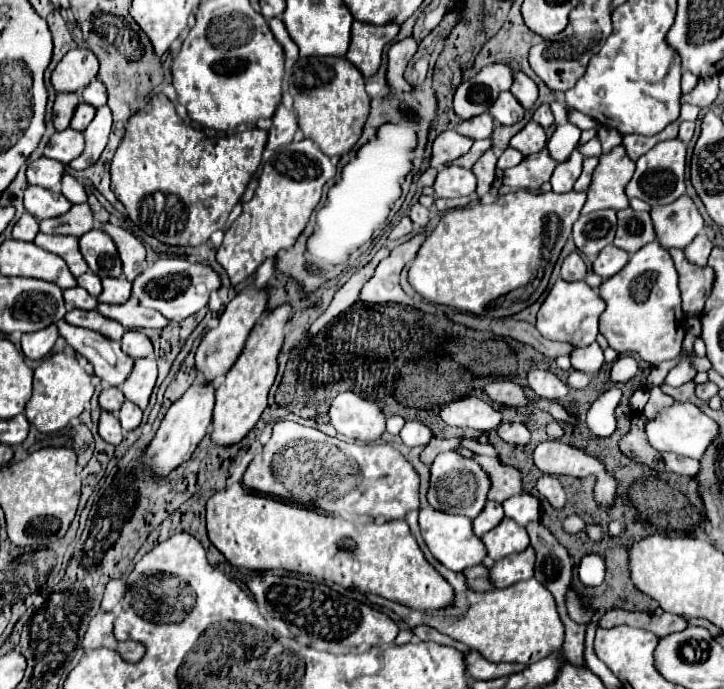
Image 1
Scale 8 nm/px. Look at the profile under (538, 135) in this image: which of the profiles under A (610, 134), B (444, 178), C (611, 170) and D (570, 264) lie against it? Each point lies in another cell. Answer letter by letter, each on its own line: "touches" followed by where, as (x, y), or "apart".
A: apart
B: apart
C: apart
D: apart

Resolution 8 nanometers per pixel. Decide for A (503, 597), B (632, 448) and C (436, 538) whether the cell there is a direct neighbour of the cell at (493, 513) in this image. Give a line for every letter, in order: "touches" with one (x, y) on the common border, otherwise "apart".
A: apart
B: apart
C: touches (472, 530)

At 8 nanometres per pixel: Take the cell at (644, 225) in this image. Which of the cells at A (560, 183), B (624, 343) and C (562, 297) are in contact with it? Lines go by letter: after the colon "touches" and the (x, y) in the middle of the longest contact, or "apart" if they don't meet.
A: apart
B: touches (643, 245)
C: apart

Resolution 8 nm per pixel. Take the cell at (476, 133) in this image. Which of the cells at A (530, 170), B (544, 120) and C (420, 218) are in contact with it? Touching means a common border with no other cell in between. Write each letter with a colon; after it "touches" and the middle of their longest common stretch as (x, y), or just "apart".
A: apart
B: apart
C: apart

